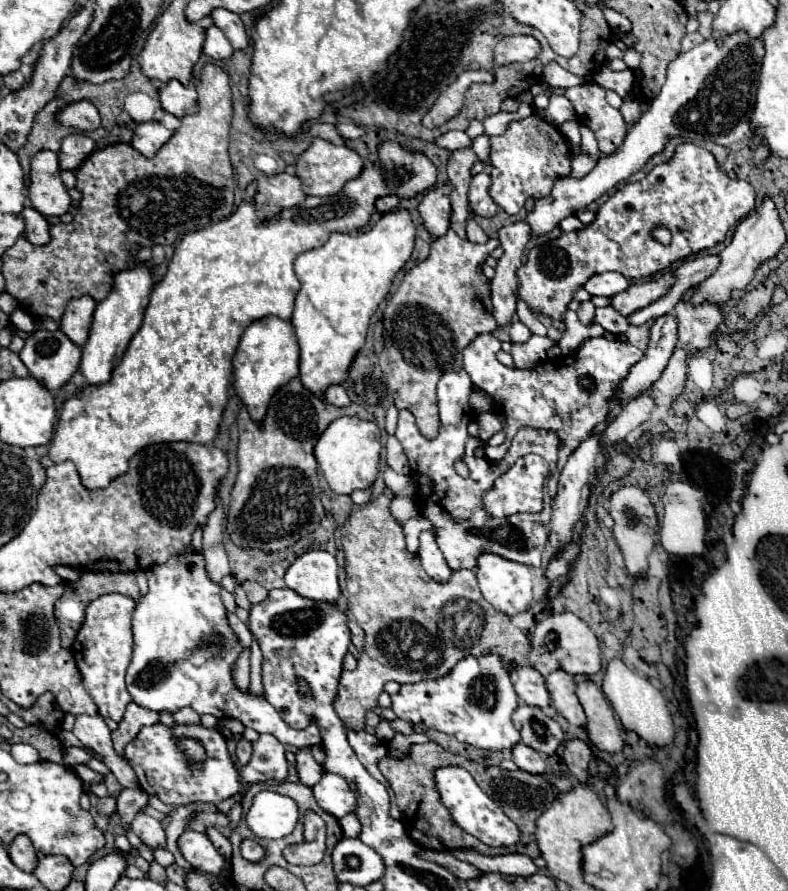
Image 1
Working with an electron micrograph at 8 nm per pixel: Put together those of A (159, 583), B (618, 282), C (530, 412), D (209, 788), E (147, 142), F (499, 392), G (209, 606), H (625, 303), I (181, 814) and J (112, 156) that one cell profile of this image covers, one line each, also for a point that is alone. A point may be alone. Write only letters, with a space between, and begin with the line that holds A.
A G
B
C F
D
E
H
I
J

